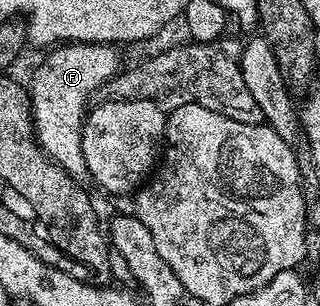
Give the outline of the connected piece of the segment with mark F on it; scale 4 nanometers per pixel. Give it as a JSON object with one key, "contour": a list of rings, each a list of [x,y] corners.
{"contour":[[[112,43],[60,45],[49,52],[51,54],[36,68],[29,81],[35,139],[44,154],[78,182],[90,177],[83,148],[83,120],[96,89],[118,74],[122,67],[118,50]]]}

